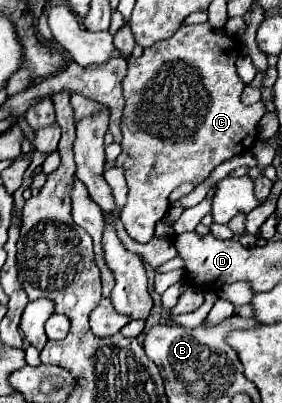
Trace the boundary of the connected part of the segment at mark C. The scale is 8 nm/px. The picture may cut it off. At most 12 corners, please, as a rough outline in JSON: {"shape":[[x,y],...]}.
{"shape":[[238,40],[128,58],[120,218],[146,244],[184,182],[258,140]]}

